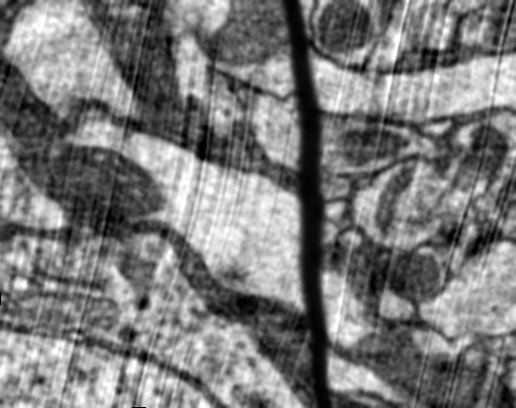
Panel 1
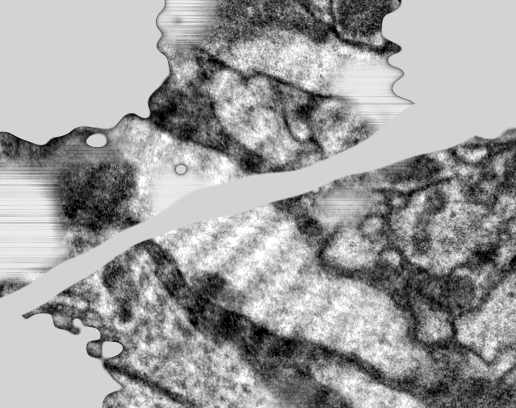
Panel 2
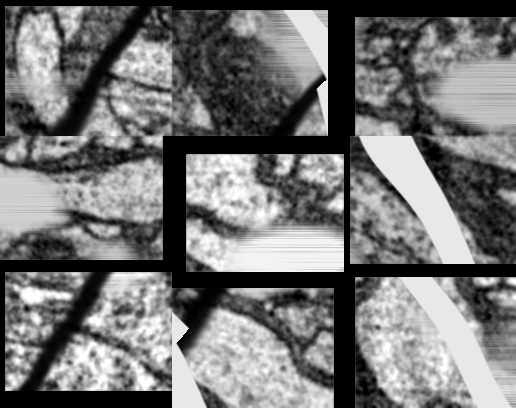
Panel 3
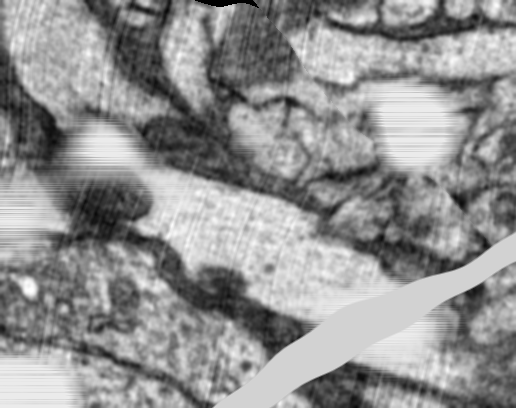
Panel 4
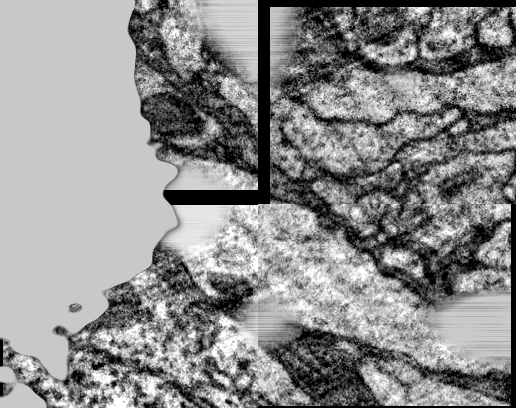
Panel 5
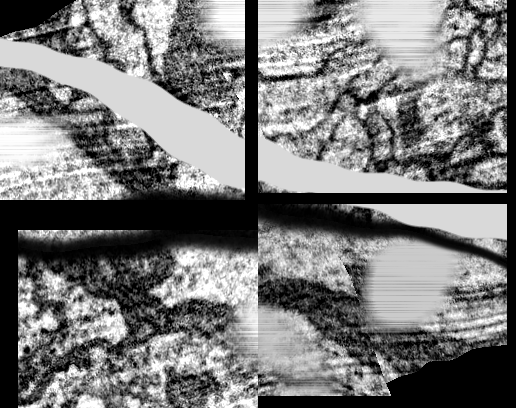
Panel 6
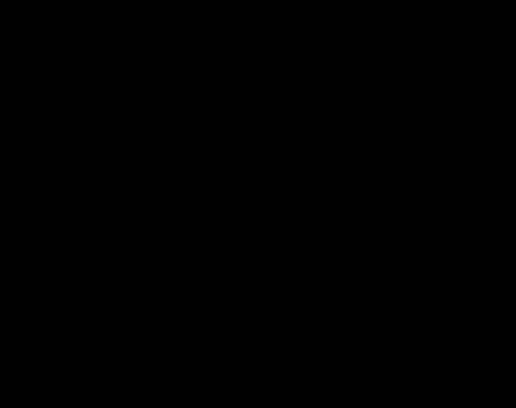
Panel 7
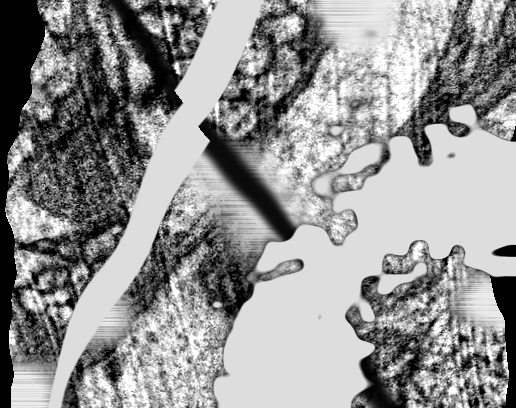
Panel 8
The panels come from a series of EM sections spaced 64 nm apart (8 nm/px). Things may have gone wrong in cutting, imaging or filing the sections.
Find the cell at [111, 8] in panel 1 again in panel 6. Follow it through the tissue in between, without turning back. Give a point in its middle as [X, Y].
[81, 103]

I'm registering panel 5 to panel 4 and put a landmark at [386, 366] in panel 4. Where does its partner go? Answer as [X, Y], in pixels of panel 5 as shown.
[356, 333]

